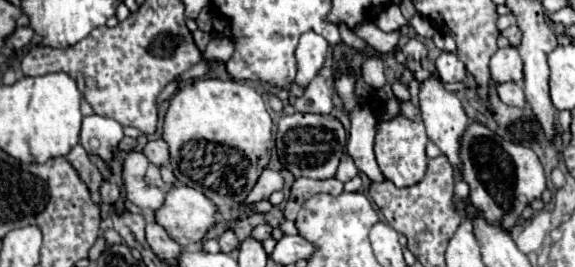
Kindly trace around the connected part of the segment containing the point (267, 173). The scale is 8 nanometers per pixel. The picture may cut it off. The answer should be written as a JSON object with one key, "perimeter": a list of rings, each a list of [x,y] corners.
{"perimeter":[[[266,168],[266,170],[260,174],[258,182],[254,184],[254,188],[250,190],[250,194],[244,198],[244,202],[242,202],[242,204],[254,204],[254,202],[260,202],[260,200],[268,198],[272,192],[282,190],[282,186],[284,186],[282,176],[280,176],[278,172],[274,172],[274,170],[268,170],[268,168]]]}

